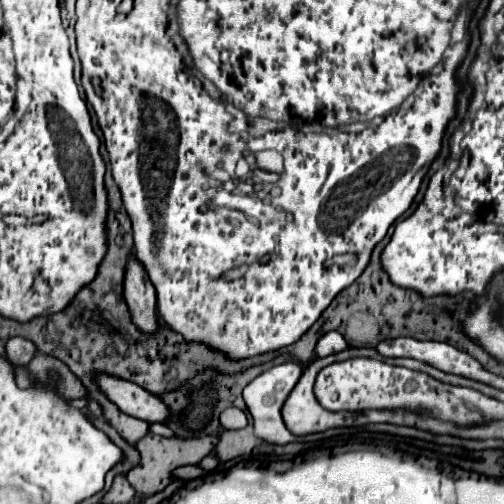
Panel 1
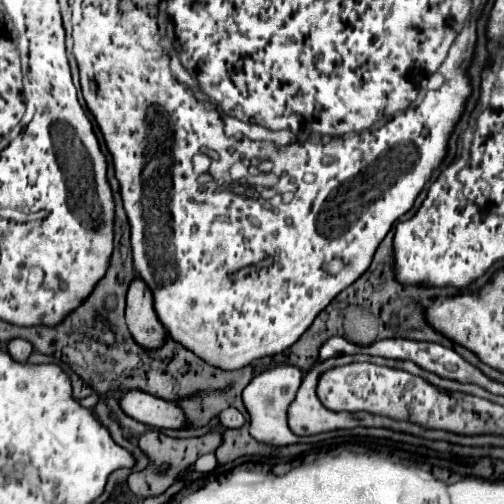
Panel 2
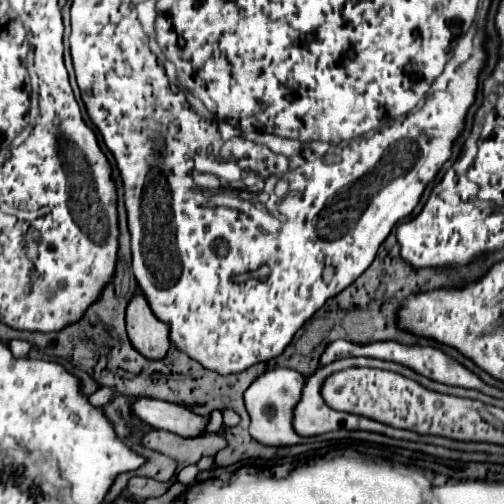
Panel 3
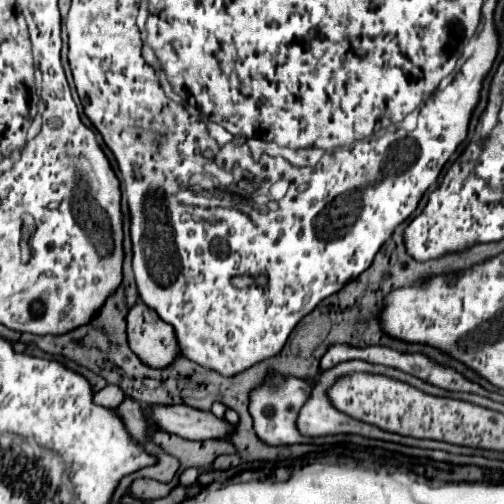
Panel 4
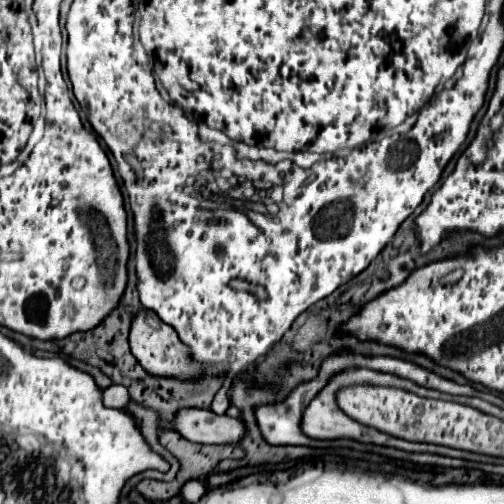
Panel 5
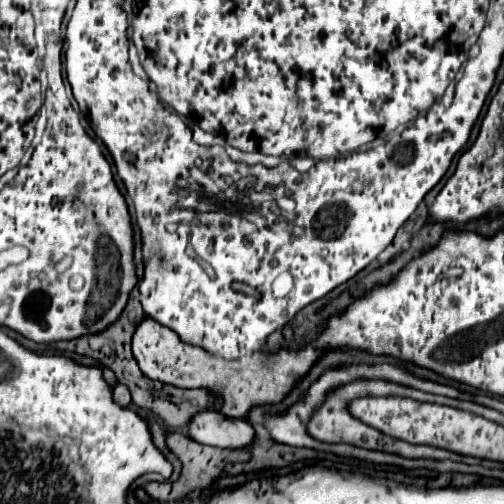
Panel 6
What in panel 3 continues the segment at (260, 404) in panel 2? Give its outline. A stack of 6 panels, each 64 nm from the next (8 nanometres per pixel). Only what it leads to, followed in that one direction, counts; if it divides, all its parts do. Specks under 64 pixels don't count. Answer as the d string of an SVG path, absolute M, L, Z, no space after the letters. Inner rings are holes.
M274 368L258 376L250 388L244 392L246 410L250 414L250 436L266 446L290 446L290 444L302 444L304 438L298 436L292 428L292 410L296 402L300 400L302 392L302 376L300 372L292 368Z

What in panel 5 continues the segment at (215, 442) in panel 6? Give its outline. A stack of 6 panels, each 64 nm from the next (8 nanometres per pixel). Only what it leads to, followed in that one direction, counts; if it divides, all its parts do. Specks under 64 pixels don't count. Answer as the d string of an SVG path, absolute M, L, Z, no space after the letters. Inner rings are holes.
M182 408L172 418L172 430L198 444L236 444L244 436L240 418L218 416L212 410Z

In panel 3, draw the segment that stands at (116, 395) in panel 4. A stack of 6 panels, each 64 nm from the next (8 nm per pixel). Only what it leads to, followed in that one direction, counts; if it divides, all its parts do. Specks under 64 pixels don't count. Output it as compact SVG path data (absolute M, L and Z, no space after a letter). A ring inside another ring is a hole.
M98 388L90 398L88 398L88 402L92 404L92 406L104 406L104 404L108 404L112 400L112 390L108 390L108 388Z

